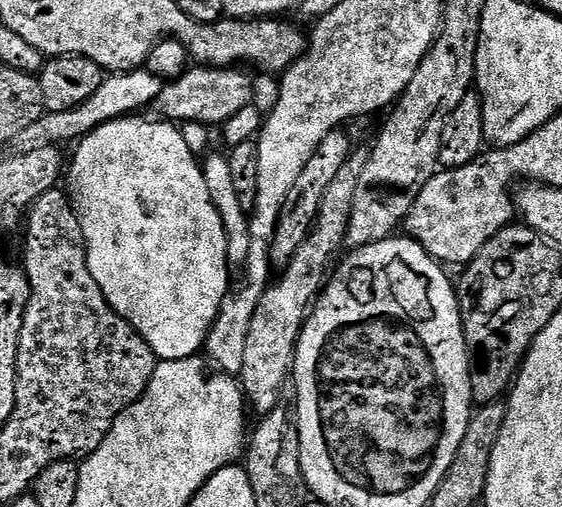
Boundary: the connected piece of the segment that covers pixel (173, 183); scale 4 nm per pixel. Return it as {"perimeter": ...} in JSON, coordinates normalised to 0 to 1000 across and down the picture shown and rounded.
{"perimeter":[[[228,229],[190,241],[185,249],[173,250],[165,262],[155,266],[132,290],[135,292],[133,314],[128,320],[125,314],[123,320],[123,351],[126,343],[123,389],[126,404],[133,408],[133,424],[144,442],[148,489],[155,497],[158,536],[165,552],[173,552],[173,568],[180,568],[187,592],[198,602],[198,611],[219,625],[262,673],[283,714],[329,710],[349,704],[363,688],[375,641],[386,631],[393,600],[404,590],[407,578],[404,467],[400,450],[393,442],[393,426],[379,394],[372,394],[372,371],[365,371],[365,347],[356,314],[329,284],[329,270],[324,268],[320,250],[295,237],[267,241],[265,235],[251,231],[258,229]]]}

